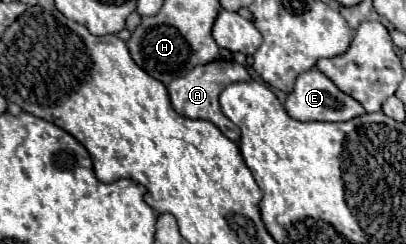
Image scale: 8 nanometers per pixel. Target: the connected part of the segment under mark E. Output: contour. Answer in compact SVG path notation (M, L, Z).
M310 69L302 75L298 75L296 85L292 89L292 93L286 97L286 111L290 117L298 119L298 121L350 121L354 117L364 115L364 107L352 99L350 95L342 93L324 73L320 73L318 69Z

